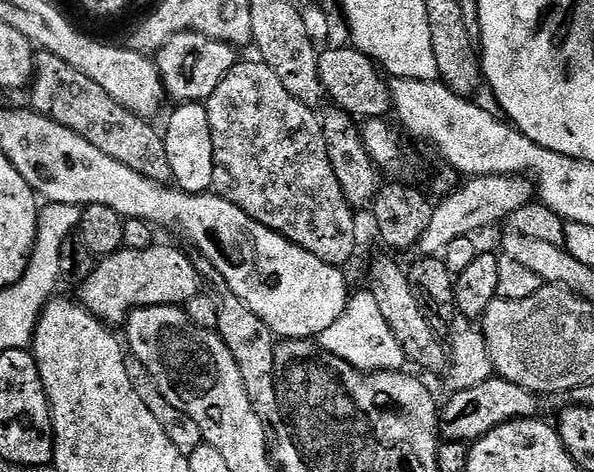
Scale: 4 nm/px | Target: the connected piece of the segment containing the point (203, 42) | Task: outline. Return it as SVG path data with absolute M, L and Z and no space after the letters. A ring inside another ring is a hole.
M195 31L177 33L164 44L155 56L166 95L176 103L205 102L211 98L221 80L239 61L236 47L218 38L206 37Z

